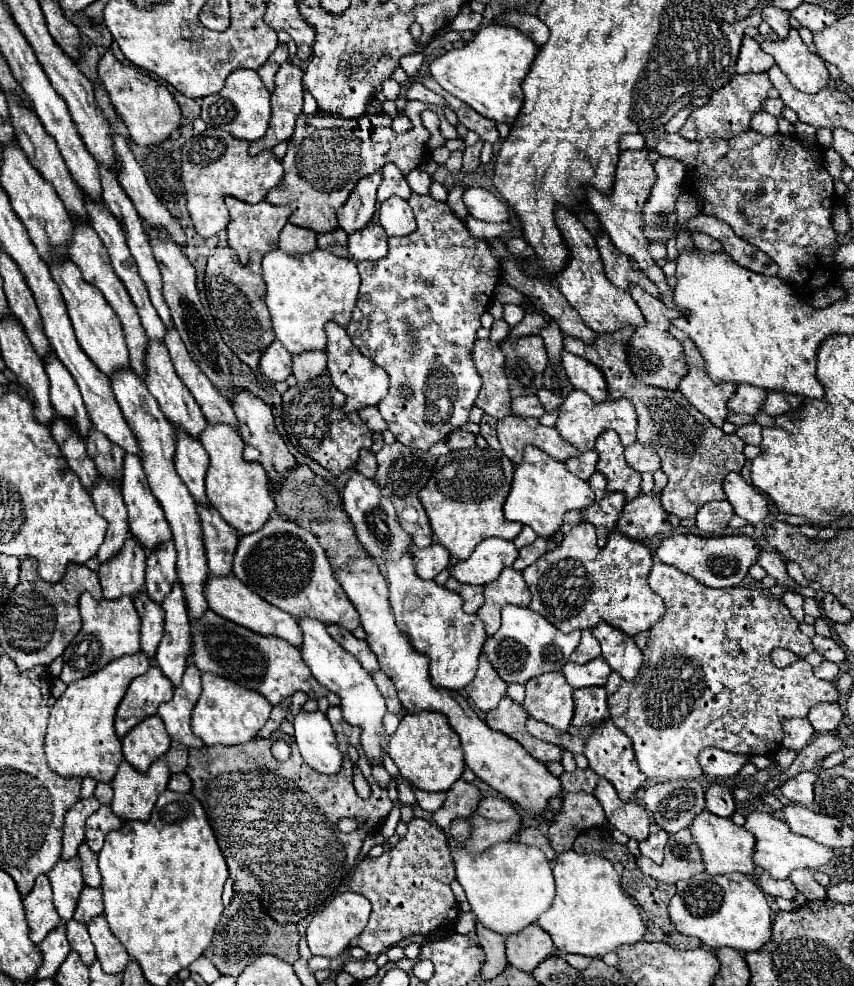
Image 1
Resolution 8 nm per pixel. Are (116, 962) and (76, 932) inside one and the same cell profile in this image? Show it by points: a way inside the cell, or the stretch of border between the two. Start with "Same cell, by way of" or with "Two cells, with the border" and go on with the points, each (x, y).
Two cells, with the border (87, 925), (88, 933), (91, 937), (91, 942), (95, 947), (96, 959)

